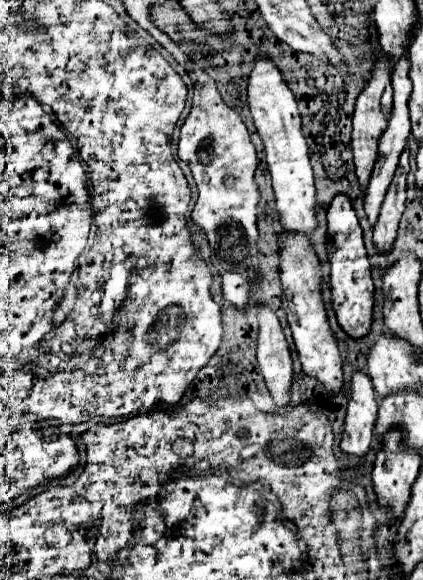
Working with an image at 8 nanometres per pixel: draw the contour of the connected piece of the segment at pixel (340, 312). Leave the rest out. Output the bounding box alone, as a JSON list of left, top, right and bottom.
[327,196,375,340]

